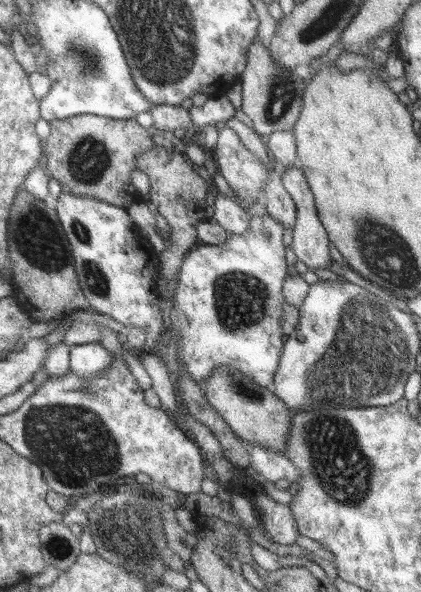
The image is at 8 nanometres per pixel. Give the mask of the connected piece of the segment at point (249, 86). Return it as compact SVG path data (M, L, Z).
M257 40L247 48L247 68L240 77L242 85L242 108L253 123L251 128L264 138L273 132L289 132L299 119L303 105L305 80L294 72L285 72L281 65L272 59L268 49L268 40Z

